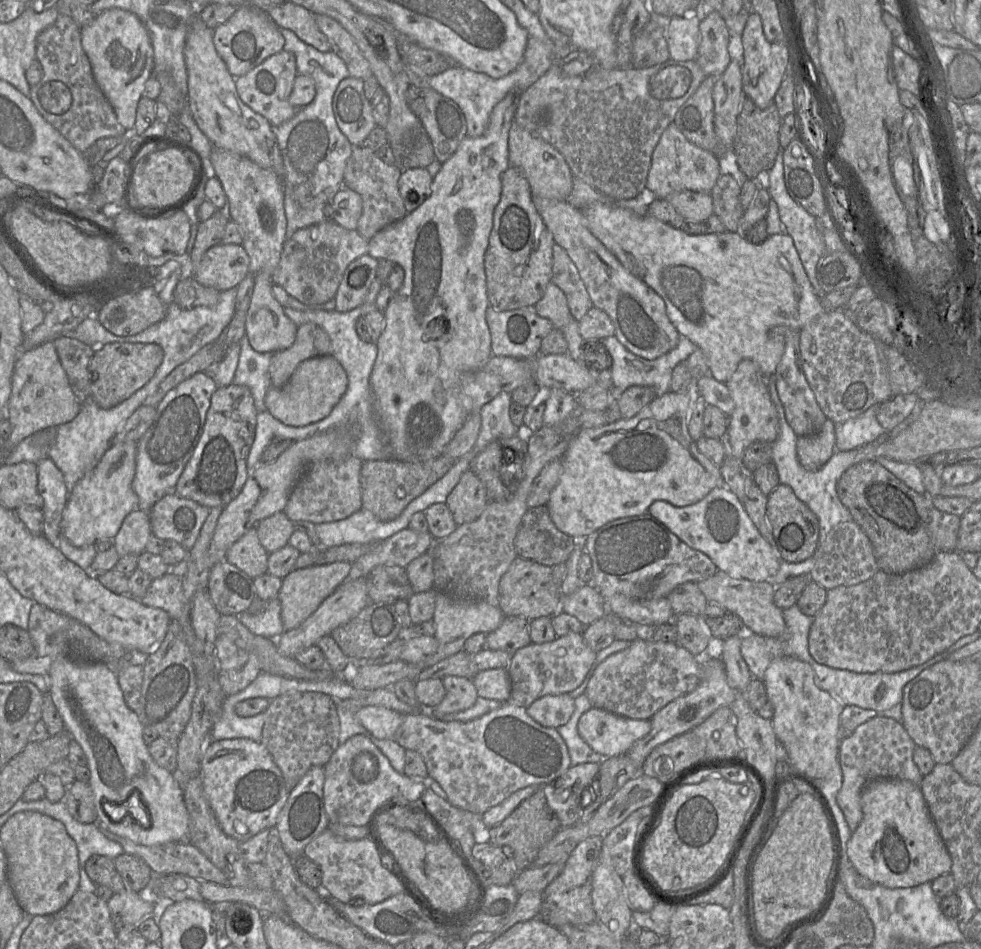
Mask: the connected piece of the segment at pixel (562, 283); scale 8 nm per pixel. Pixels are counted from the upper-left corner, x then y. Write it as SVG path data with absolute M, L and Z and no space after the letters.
M556 244L553 247L551 283L564 292L571 315L577 322L594 307L577 267L565 249Z

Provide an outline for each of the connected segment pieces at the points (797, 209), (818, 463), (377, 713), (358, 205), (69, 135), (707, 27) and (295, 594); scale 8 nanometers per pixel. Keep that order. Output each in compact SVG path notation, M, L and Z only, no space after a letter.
M780 148L775 163L771 170L768 172L768 191L771 198L778 206L780 220L783 222L786 232L794 241L807 277L815 291L820 297L824 297L826 293L822 290L821 285L817 279L817 264L819 260L825 255L825 244L823 238L817 228L816 218L810 215L804 208L796 203L788 194L783 169L783 153L785 148Z
M827 419L816 434L797 438L797 457L801 466L815 471L823 467L835 453L835 423Z
M369 705L358 709L356 718L375 738L393 739L403 714L380 705Z
M342 187L334 196L331 206L334 223L347 230L356 230L362 214L362 199L358 193Z
M59 13L57 16L56 21L43 30L36 39L36 58L38 61L41 63L42 68L43 68L43 76L41 80L30 87L30 95L29 98L31 99L32 103L40 113L40 115L49 123L51 124L56 130L58 130L63 137L65 137L71 144L72 146L77 149L79 152L83 153L85 152L89 147L91 147L97 140L102 139L102 138L108 138L108 137L116 137L116 136L123 136L128 132L118 121L116 114L113 110L113 107L109 103L109 101L106 99L98 85L96 84L93 73L92 73L92 68L91 64L88 60L88 57L86 56L82 45L81 45L81 35L80 35L80 27L74 22L72 17L67 14L62 14Z
M719 11L702 15L700 33L701 41L695 60L705 76L721 75L731 59L728 52L729 31Z
M334 562L293 570L288 574L282 580L277 596L281 603L281 620L285 631L298 627L308 618L345 581L350 569L349 562Z

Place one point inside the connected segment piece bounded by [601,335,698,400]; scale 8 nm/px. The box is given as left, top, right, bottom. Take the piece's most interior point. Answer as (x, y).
(627, 369)

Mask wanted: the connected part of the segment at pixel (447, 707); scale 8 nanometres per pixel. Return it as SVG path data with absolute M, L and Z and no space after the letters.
M445 676L441 680L446 691L445 697L438 706L432 708L432 713L430 713L431 716L439 719L439 717L445 714L463 711L474 705L478 698L478 694L471 679L460 676Z

